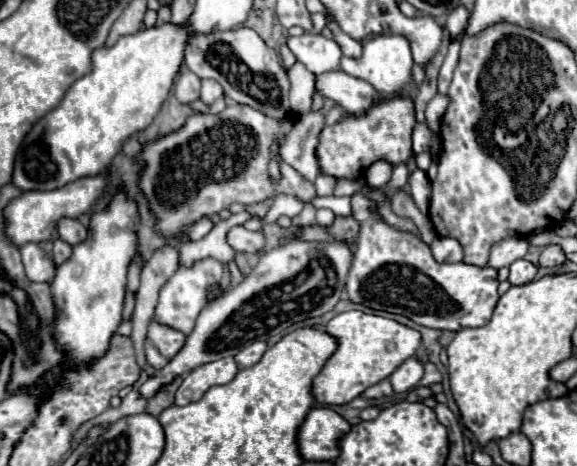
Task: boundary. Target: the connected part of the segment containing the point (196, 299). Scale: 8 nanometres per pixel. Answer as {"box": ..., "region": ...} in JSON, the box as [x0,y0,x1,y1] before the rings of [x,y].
{"box":[152,258,223,336],"region":[[[213,258],[198,260],[188,268],[178,266],[174,276],[160,288],[160,296],[158,296],[158,304],[156,304],[152,320],[156,320],[158,324],[164,324],[164,326],[170,326],[174,330],[180,330],[182,334],[188,336],[194,328],[194,322],[196,322],[200,310],[210,304],[208,290],[220,283],[222,275],[223,264]]]}

